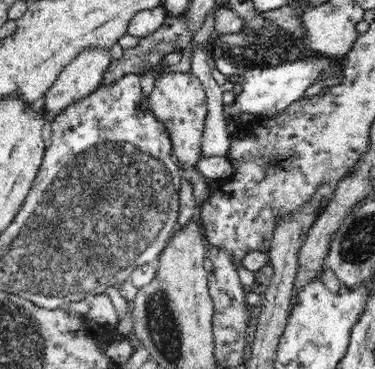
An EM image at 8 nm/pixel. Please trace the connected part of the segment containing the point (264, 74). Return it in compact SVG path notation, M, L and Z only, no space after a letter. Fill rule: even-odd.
M319 54L310 56L306 59L279 64L269 68L252 67L240 69L234 66L223 57L213 59L213 63L220 73L225 77L232 75L243 75L243 92L237 95L236 102L231 106L224 106L225 115L229 119L240 115L240 113L252 113L256 117L270 117L277 112L286 109L292 102L304 97L305 91L317 82L336 78L345 74L344 65L337 59L325 57Z

